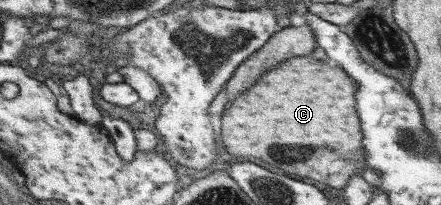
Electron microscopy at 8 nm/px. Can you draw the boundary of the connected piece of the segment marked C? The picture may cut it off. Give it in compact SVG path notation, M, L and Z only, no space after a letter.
M300 56L272 69L248 93L242 93L232 109L224 113L224 137L230 155L248 157L248 161L264 161L276 173L292 173L292 177L312 177L334 188L344 189L352 176L368 165L368 149L364 149L364 131L358 109L358 83L342 69L310 56Z

